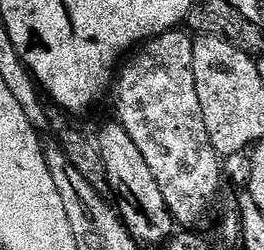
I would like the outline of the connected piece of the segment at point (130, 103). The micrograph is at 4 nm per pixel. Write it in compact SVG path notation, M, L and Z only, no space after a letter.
M188 31L165 32L153 40L146 40L124 61L115 80L115 92L117 88L116 119L127 130L127 134L131 134L131 142L135 142L135 146L140 146L141 130L147 130L147 124L163 124L163 110L179 110L179 104L199 104L192 61L193 42L194 37Z

